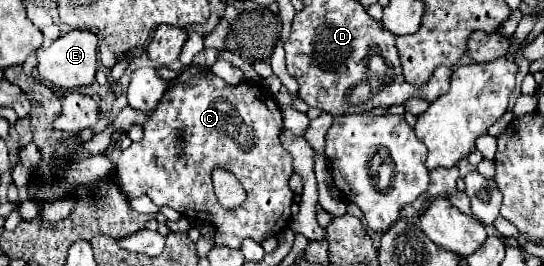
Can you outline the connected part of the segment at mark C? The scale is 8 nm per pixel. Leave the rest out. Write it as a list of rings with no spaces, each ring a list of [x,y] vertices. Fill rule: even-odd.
[[[202,73],[192,77],[188,83],[174,85],[170,91],[164,93],[156,111],[144,125],[144,139],[140,143],[132,143],[128,149],[122,151],[116,163],[118,185],[122,185],[128,199],[146,193],[158,207],[170,205],[188,219],[216,225],[218,227],[216,245],[240,249],[240,243],[246,237],[260,243],[268,237],[274,237],[278,231],[282,231],[288,225],[290,205],[294,201],[294,193],[288,187],[288,179],[294,173],[292,157],[280,143],[280,131],[282,131],[282,113],[268,91],[246,81],[238,85],[228,85],[224,79],[212,73]],[[174,131],[184,131],[186,137],[186,149],[182,157],[176,157],[176,147],[168,139]],[[214,167],[224,167],[232,171],[244,185],[248,199],[240,207],[224,209],[216,201],[212,181],[210,181],[210,173]]]

